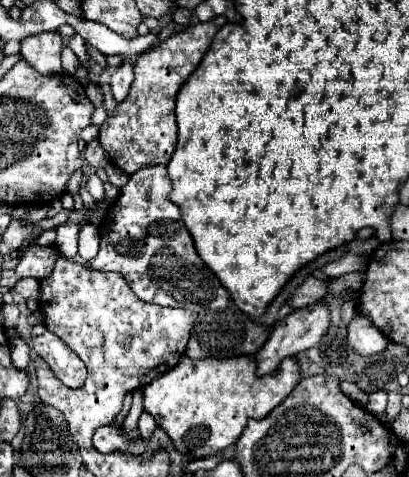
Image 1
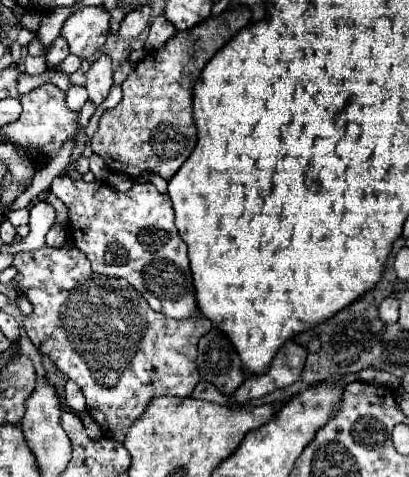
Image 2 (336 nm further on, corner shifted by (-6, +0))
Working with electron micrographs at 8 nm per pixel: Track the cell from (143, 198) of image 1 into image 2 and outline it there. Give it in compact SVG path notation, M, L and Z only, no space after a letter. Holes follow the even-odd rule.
M57 176L51 192L69 208L73 244L89 258L97 274L125 278L155 312L169 318L201 316L187 260L187 244L175 228L169 194L161 194L153 184L133 184L131 190L117 192L107 182L95 180L87 184L69 176Z

